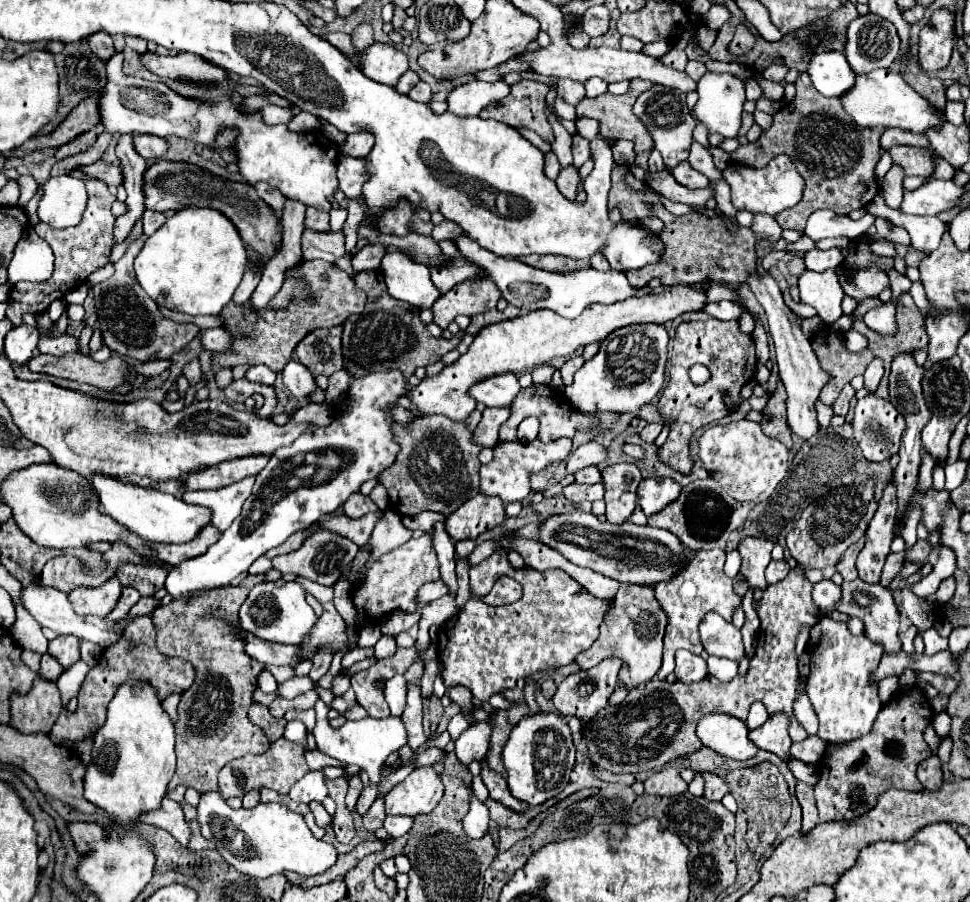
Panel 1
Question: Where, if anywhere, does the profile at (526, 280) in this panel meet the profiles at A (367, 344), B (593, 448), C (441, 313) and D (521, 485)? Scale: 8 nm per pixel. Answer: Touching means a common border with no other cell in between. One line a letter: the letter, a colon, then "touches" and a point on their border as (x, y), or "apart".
A: touches (516, 307)
B: apart
C: touches (496, 285)
D: apart

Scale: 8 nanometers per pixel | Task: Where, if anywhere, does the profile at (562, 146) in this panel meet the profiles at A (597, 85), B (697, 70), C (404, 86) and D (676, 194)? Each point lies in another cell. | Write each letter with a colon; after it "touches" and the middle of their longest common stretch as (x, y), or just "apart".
A: apart
B: apart
C: apart
D: apart

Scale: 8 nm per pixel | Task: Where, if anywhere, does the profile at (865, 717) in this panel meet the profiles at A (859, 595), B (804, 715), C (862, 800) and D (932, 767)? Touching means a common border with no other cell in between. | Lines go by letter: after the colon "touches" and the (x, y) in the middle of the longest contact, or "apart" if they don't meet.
A: touches (875, 642)
B: touches (812, 709)
C: touches (870, 728)
D: apart

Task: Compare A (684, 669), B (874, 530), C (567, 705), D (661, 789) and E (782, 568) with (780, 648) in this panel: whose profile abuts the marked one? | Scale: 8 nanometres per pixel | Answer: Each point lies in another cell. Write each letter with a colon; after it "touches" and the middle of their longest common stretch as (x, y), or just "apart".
A: touches (692, 682)
B: apart
C: touches (596, 713)
D: touches (658, 768)
E: touches (780, 580)

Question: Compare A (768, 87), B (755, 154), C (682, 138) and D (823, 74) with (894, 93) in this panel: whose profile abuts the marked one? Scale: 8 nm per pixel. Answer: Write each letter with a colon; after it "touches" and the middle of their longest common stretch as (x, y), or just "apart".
A: apart
B: touches (854, 119)
C: apart
D: touches (850, 88)

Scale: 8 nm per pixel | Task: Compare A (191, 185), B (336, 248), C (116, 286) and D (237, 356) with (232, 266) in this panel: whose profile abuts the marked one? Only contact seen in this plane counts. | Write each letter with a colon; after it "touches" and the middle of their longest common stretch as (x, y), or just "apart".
A: touches (220, 213)
B: apart
C: touches (137, 279)
D: touches (225, 307)

